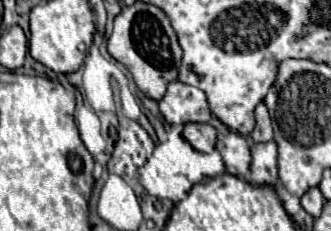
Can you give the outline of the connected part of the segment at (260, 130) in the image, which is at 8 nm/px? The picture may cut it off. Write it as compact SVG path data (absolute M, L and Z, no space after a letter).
M260 102L254 110L254 116L256 116L256 126L250 134L250 138L254 142L268 142L272 140L272 126L270 126L270 114L268 114L268 108L264 102Z

